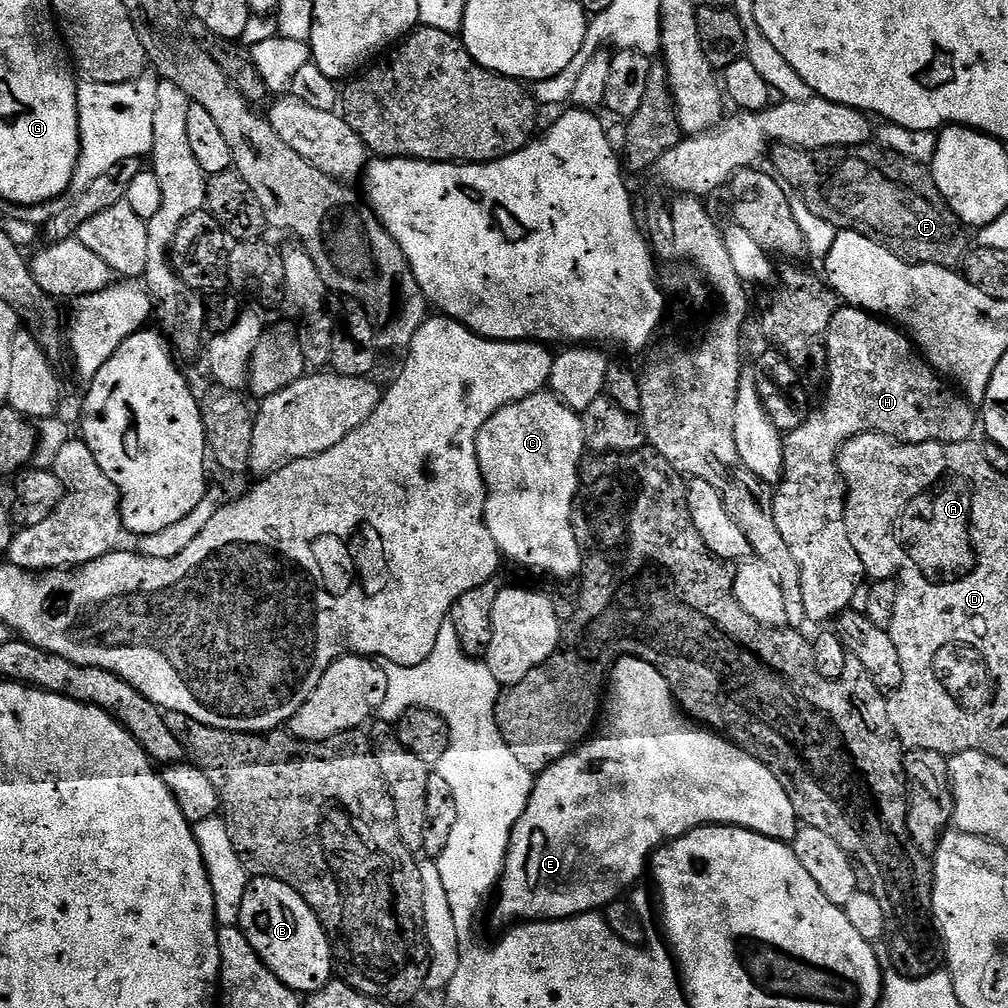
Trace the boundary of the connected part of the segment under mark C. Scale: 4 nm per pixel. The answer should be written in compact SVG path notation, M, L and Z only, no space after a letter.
M551 390L535 392L522 402L507 404L476 439L476 453L482 470L486 499L484 521L505 557L516 564L549 572L552 576L580 576L580 551L572 529L572 509L580 488L580 465L586 456L581 413L570 410Z

